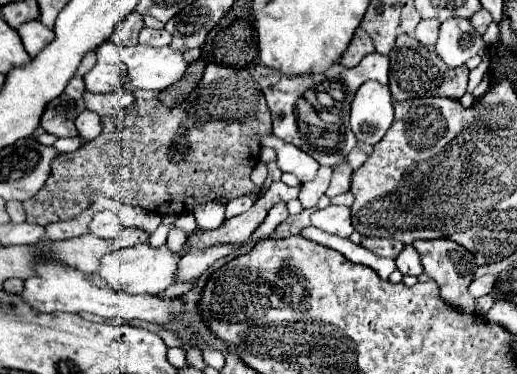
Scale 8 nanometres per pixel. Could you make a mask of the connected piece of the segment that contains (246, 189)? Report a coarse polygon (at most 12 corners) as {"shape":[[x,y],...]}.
{"shape":[[210,63],[180,107],[136,99],[58,155],[28,223],[84,185],[156,215],[258,191],[270,109]]}

